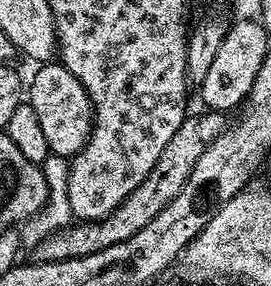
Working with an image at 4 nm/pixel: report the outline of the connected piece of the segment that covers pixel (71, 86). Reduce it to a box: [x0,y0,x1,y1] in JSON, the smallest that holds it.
[29,63,93,159]

